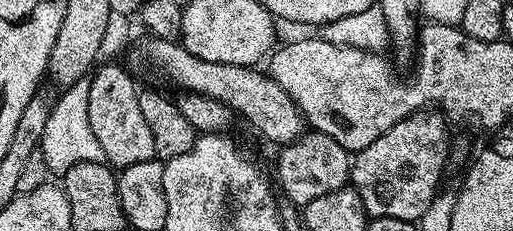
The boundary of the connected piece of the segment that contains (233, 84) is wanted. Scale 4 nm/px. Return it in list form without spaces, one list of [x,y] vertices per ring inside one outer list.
[[[158,38],[148,39],[147,44],[147,60],[155,68],[160,68],[173,83],[183,92],[196,92],[202,96],[209,98],[217,98],[217,102],[228,104],[231,111],[243,116],[274,146],[282,146],[292,144],[298,140],[305,131],[305,121],[299,108],[293,102],[293,98],[289,98],[289,94],[285,94],[285,90],[281,90],[281,86],[277,86],[277,82],[266,71],[258,72],[260,69],[255,66],[246,64],[226,64],[225,62],[205,62],[201,58],[197,58],[197,54],[189,54],[189,50],[185,50],[185,46],[181,42],[173,40],[160,40]]]

